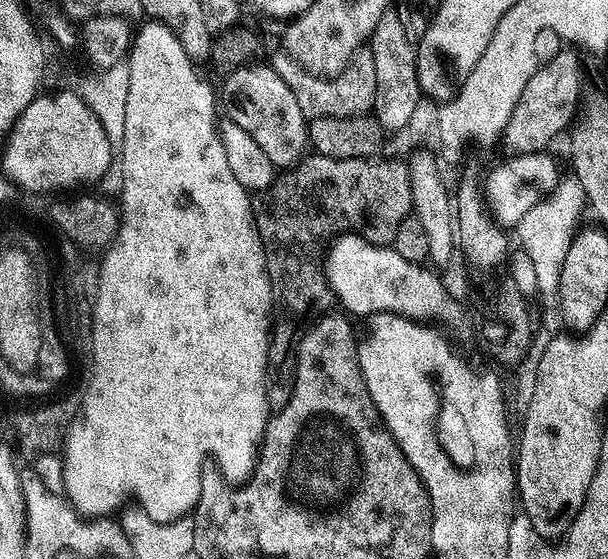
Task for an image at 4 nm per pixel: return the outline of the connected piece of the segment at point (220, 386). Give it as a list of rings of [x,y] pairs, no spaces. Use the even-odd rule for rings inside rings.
[[[147,20],[147,21],[146,21],[146,22],[145,22],[145,24],[143,24],[143,25],[142,25],[142,26],[141,26],[141,28],[142,28],[142,27],[143,27],[143,29],[142,29],[142,30],[140,30],[140,31],[139,31],[139,33],[138,33],[138,30],[137,30],[137,32],[135,32],[135,33],[134,33],[134,34],[133,34],[133,37],[132,37],[132,44],[131,44],[131,46],[130,46],[130,52],[129,52],[129,54],[128,54],[128,62],[129,62],[129,67],[128,67],[128,70],[129,70],[129,80],[128,80],[128,97],[127,97],[127,103],[126,103],[126,104],[125,104],[125,106],[124,106],[124,115],[123,115],[123,121],[122,121],[122,132],[121,132],[121,134],[120,134],[120,142],[121,142],[121,141],[122,141],[122,171],[120,171],[120,178],[121,178],[121,190],[120,190],[120,198],[121,198],[121,197],[122,197],[122,217],[121,217],[121,213],[120,213],[120,220],[119,220],[119,221],[118,221],[118,222],[117,222],[117,225],[116,225],[116,232],[115,232],[115,239],[116,239],[116,243],[115,243],[115,244],[114,244],[114,249],[113,249],[113,252],[111,252],[111,253],[110,253],[110,255],[109,255],[109,260],[106,260],[106,265],[105,265],[105,269],[103,269],[103,273],[102,273],[102,288],[101,288],[101,292],[100,292],[100,293],[99,293],[99,296],[98,296],[98,307],[97,307],[97,309],[96,309],[96,310],[95,310],[95,311],[94,311],[94,312],[93,312],[93,314],[92,314],[92,320],[91,320],[91,321],[90,321],[90,322],[89,322],[89,325],[88,325],[88,328],[89,328],[89,327],[90,327],[90,349],[91,349],[91,351],[92,351],[92,352],[94,352],[94,378],[92,378],[92,379],[91,379],[91,381],[90,381],[90,386],[88,386],[88,387],[87,387],[87,389],[86,389],[86,398],[84,398],[84,399],[83,399],[83,401],[82,401],[82,410],[80,410],[80,411],[79,411],[79,409],[78,409],[78,410],[77,410],[77,413],[76,413],[76,416],[75,416],[75,417],[74,417],[74,418],[73,418],[73,420],[72,420],[72,421],[70,421],[70,422],[69,422],[69,425],[68,425],[68,428],[67,428],[67,429],[66,429],[66,430],[65,430],[65,433],[64,433],[64,444],[63,444],[63,445],[62,445],[62,446],[61,446],[61,449],[62,449],[62,448],[63,448],[63,449],[62,449],[62,485],[63,485],[63,487],[62,487],[62,486],[61,486],[61,488],[62,488],[62,489],[63,489],[63,490],[64,490],[64,496],[65,496],[65,498],[66,498],[66,500],[67,500],[67,501],[69,501],[69,502],[70,502],[70,504],[71,504],[71,505],[73,505],[73,507],[74,507],[74,510],[76,510],[76,511],[77,511],[77,513],[78,513],[78,514],[79,514],[79,515],[81,515],[81,516],[82,516],[82,517],[83,517],[83,518],[86,518],[86,519],[106,519],[106,518],[109,518],[109,517],[110,517],[110,516],[111,516],[111,515],[114,515],[114,512],[116,512],[116,513],[115,513],[115,514],[117,514],[117,513],[118,513],[118,512],[119,512],[119,510],[121,510],[121,509],[122,509],[122,508],[123,508],[123,506],[125,506],[125,505],[126,505],[126,504],[127,504],[127,503],[130,503],[130,502],[134,502],[134,503],[136,503],[136,505],[137,505],[137,508],[139,508],[139,509],[143,509],[143,510],[144,510],[144,511],[145,511],[145,513],[146,513],[146,514],[148,514],[148,516],[149,516],[149,517],[150,517],[150,518],[151,518],[151,519],[152,519],[152,520],[154,520],[154,521],[159,521],[159,522],[160,522],[160,523],[168,523],[168,522],[169,522],[169,521],[179,521],[179,520],[180,520],[180,519],[181,519],[181,517],[185,517],[185,516],[187,516],[187,514],[189,514],[189,513],[190,513],[190,512],[191,512],[191,510],[193,510],[193,509],[194,509],[194,508],[195,508],[195,506],[197,506],[197,505],[198,505],[198,504],[199,504],[199,502],[201,502],[201,501],[202,501],[202,500],[203,500],[203,497],[202,497],[202,464],[204,464],[204,463],[205,463],[205,461],[206,461],[206,456],[210,456],[210,457],[215,457],[215,459],[216,459],[216,460],[218,460],[218,469],[219,469],[219,471],[220,471],[220,472],[222,472],[222,473],[223,473],[223,475],[224,475],[224,476],[226,476],[226,477],[227,477],[227,479],[228,479],[228,480],[230,480],[230,483],[245,483],[245,482],[247,482],[247,481],[249,481],[249,480],[250,480],[250,477],[251,477],[251,476],[252,476],[252,475],[253,475],[253,474],[254,474],[254,467],[255,467],[255,465],[257,465],[257,464],[258,464],[258,451],[259,451],[259,448],[260,448],[260,446],[261,446],[261,443],[262,443],[262,436],[264,436],[264,435],[265,435],[265,434],[266,434],[266,423],[267,423],[267,421],[269,421],[269,420],[270,420],[270,418],[271,418],[271,416],[272,416],[272,410],[271,410],[271,408],[270,408],[270,395],[269,395],[269,392],[268,392],[268,376],[267,376],[267,377],[266,377],[266,369],[267,369],[267,370],[268,370],[268,358],[269,358],[269,356],[270,356],[270,334],[271,334],[271,332],[272,332],[272,314],[273,314],[273,313],[274,313],[274,312],[275,312],[275,308],[274,308],[274,296],[273,296],[273,295],[272,295],[272,283],[271,283],[271,282],[270,282],[270,280],[269,280],[269,279],[268,279],[268,267],[267,267],[267,266],[266,266],[266,256],[265,256],[265,255],[264,255],[264,247],[263,247],[263,246],[262,246],[262,244],[261,244],[261,243],[260,243],[260,235],[259,235],[259,234],[258,234],[258,232],[257,232],[257,231],[256,231],[256,227],[255,227],[255,226],[254,226],[254,216],[253,216],[253,215],[252,215],[252,211],[251,211],[251,210],[250,210],[250,202],[251,202],[251,200],[252,200],[252,197],[251,197],[251,194],[249,194],[249,193],[247,193],[247,192],[246,192],[246,188],[245,188],[245,187],[244,187],[244,186],[243,186],[243,185],[241,185],[241,184],[240,184],[240,183],[236,183],[236,175],[232,175],[232,167],[228,167],[228,155],[227,155],[227,154],[226,154],[226,152],[225,152],[225,151],[224,151],[224,145],[223,145],[223,144],[222,144],[222,143],[220,143],[220,137],[219,137],[219,135],[218,135],[218,129],[217,129],[217,126],[216,126],[216,116],[215,116],[215,117],[214,117],[214,105],[215,105],[215,109],[216,109],[216,93],[215,93],[215,90],[214,90],[214,93],[213,93],[213,91],[212,91],[212,90],[210,90],[210,85],[209,85],[209,83],[208,83],[208,82],[206,82],[206,81],[205,81],[205,79],[204,79],[204,78],[202,78],[202,77],[201,77],[201,75],[200,75],[200,74],[198,74],[198,73],[197,73],[197,71],[196,71],[196,70],[194,70],[194,69],[197,69],[197,68],[196,68],[196,65],[195,65],[195,62],[193,62],[193,61],[191,61],[191,60],[190,60],[190,57],[189,57],[189,55],[188,55],[188,54],[187,54],[187,53],[186,53],[186,52],[185,52],[185,51],[184,51],[184,47],[180,47],[180,43],[179,43],[179,42],[178,42],[178,37],[177,37],[177,36],[176,36],[176,34],[174,34],[174,33],[173,33],[173,32],[172,32],[172,30],[170,30],[170,29],[169,29],[169,28],[168,28],[168,26],[167,26],[167,25],[162,25],[162,24],[161,24],[161,23],[160,23],[160,22],[158,22],[158,21],[151,21],[151,20]],[[169,405],[171,405],[171,407],[172,407],[172,408],[174,408],[174,409],[182,409],[182,408],[184,408],[184,407],[185,407],[185,405],[186,405],[186,409],[182,409],[182,410],[180,410],[180,411],[179,411],[179,413],[166,413],[166,408],[168,408],[168,407],[169,407]]]

